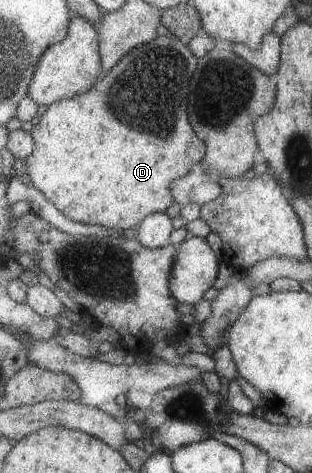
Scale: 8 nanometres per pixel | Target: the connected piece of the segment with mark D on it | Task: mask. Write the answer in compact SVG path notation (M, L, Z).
M157 37L153 43L149 42L132 49L89 91L57 101L42 110L31 132L36 140L35 151L26 159L27 167L29 167L28 177L31 183L37 189L43 191L47 199L68 219L75 222L118 228L119 230L129 229L135 227L135 225L140 225L152 213L167 211L176 201L171 189L171 182L187 175L197 164L203 161L208 151L208 144L195 133L195 129L189 121L189 113L187 113L187 107L189 107L189 81L191 81L191 77L197 69L197 63L199 63L197 55L179 37Z

